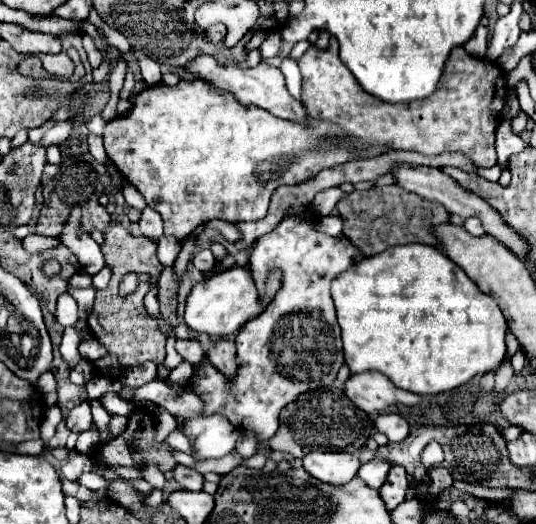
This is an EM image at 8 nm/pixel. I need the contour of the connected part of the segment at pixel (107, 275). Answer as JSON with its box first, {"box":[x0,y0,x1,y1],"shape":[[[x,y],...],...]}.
{"box":[91,267,111,289],"shape":[[[103,267],[99,273],[91,275],[91,281],[93,281],[93,289],[103,289],[111,279],[111,271],[107,267]]]}

